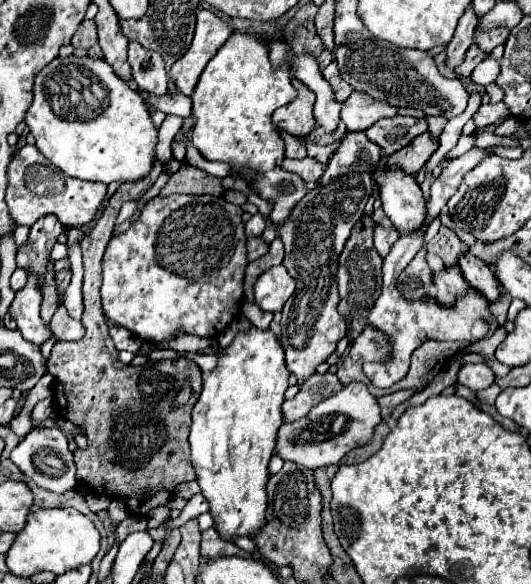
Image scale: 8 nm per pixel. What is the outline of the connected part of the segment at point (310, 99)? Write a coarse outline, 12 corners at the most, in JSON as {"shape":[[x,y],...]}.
{"shape":[[293,78],[297,98],[273,114],[273,124],[293,136],[307,136],[315,94]]}

